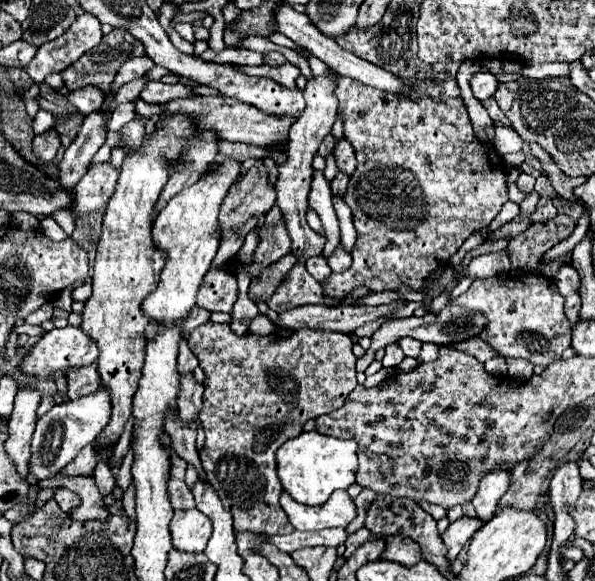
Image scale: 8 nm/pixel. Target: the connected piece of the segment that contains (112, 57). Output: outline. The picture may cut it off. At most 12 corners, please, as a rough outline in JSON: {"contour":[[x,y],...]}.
{"contour":[[114,28],[62,72],[70,90],[110,88],[122,62],[144,56],[142,42]]}

